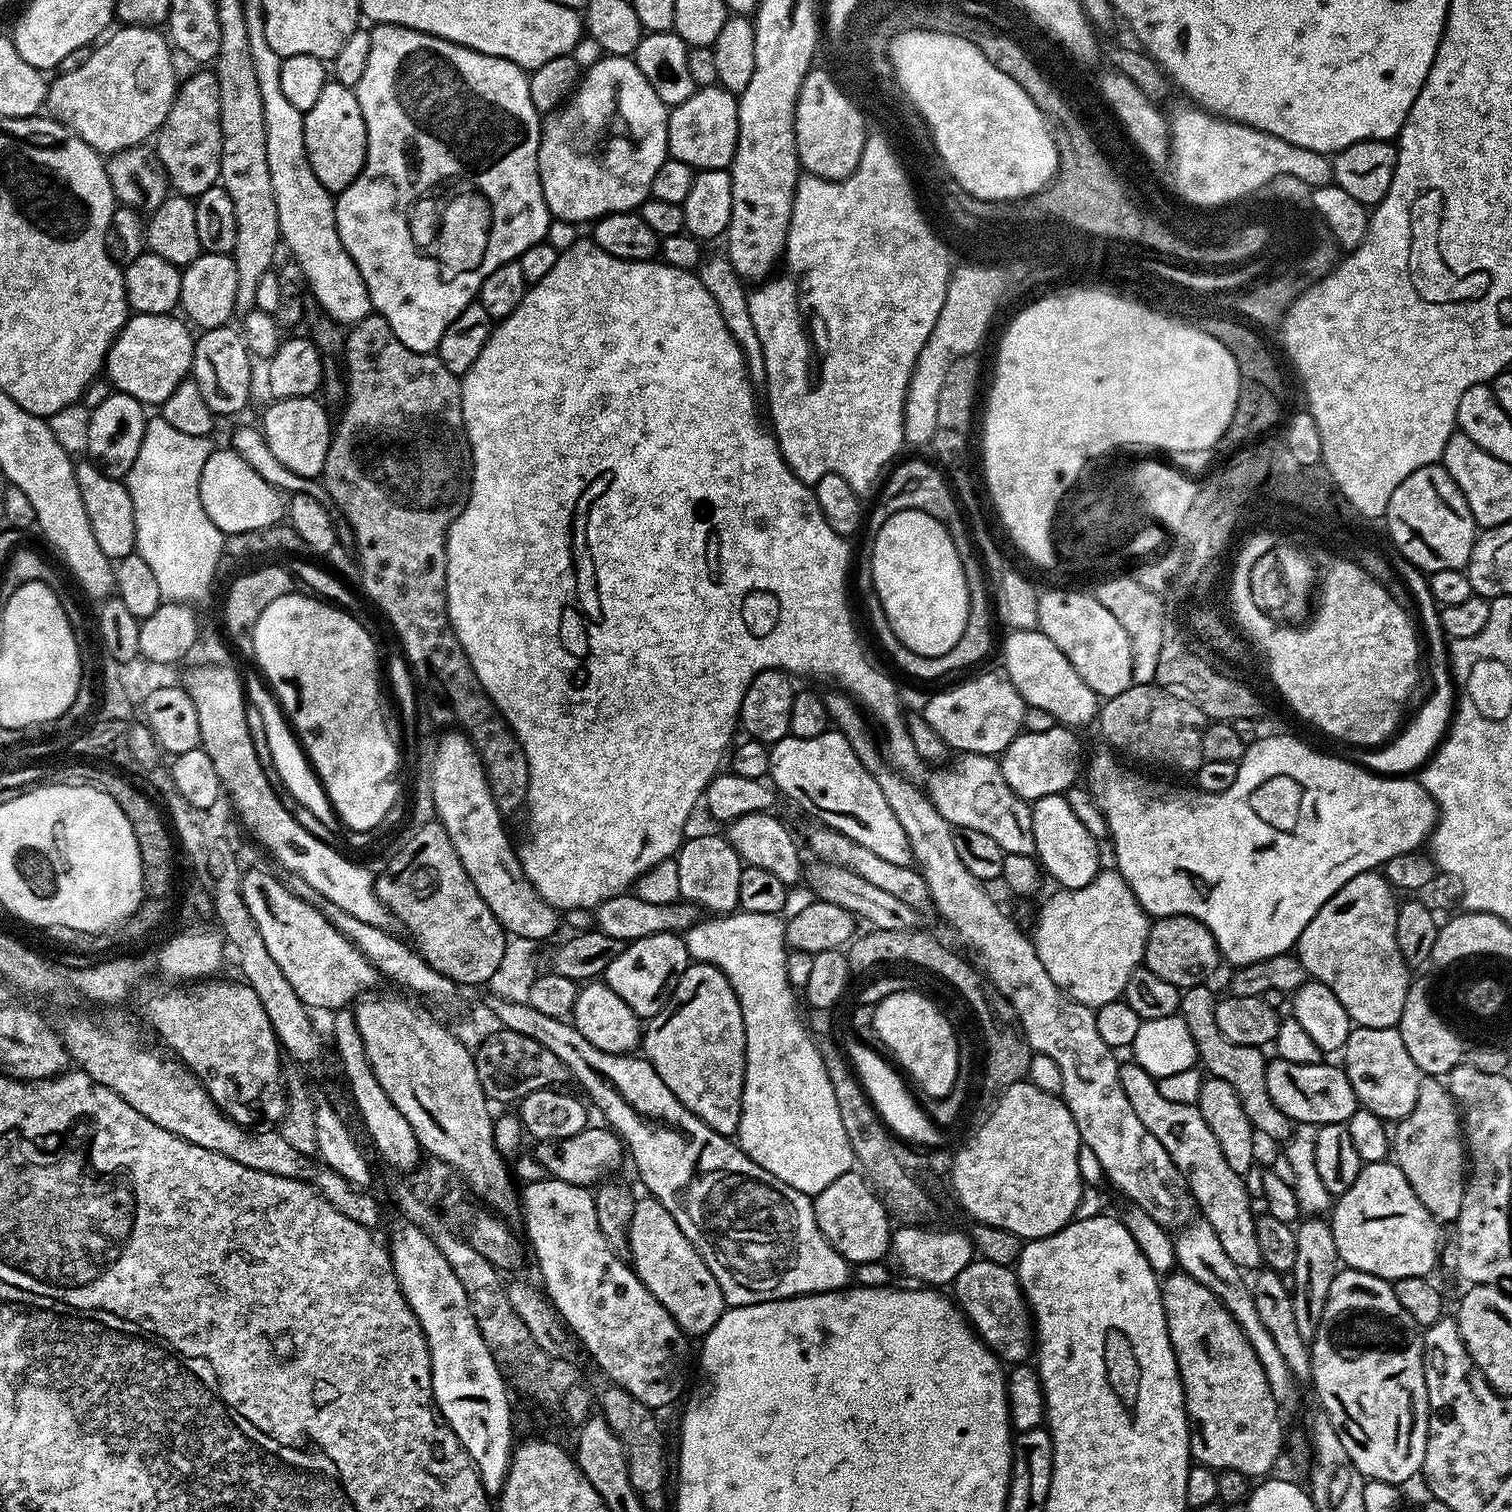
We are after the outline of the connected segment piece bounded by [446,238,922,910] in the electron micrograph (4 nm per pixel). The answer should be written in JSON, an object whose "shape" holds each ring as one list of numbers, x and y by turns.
{"shape":[[580,238,580,239,577,239,577,241,576,241,576,244,575,244,575,245,574,245,574,246,570,246,570,247,569,247,569,248,567,248,567,250,566,250,566,251,564,251,564,252,562,252,562,253,559,253,559,255,557,255,557,256,556,256,556,257,555,257,555,258,556,258,556,259,557,259,557,260,556,260,556,261,554,261,554,262,553,262,553,264,552,264,552,269,550,269,550,270,549,270,549,272,548,272,548,273,546,273,546,274,545,274,545,276,544,276,544,277,542,277,542,278,541,278,541,280,540,280,540,281,538,281,538,282,537,282,537,284,536,284,536,285,534,285,534,286,533,286,533,288,532,288,532,285,531,285,531,287,529,287,529,288,528,288,528,289,527,289,527,291,525,291,525,293,524,293,524,300,523,300,523,302,522,302,522,303,521,303,521,304,520,304,520,305,518,305,518,306,517,306,517,307,516,307,516,309,515,309,515,310,514,310,514,314,510,314,510,315,509,315,509,316,508,316,508,317,506,317,506,318,505,318,505,320,501,320,501,321,499,321,499,323,497,323,497,324,496,324,496,325,495,325,495,327,493,327,493,330,492,330,492,333,491,333,491,334,489,334,489,336,488,336,488,341,487,341,487,342,486,342,486,346,482,346,482,354,478,354,478,358,477,358,477,359,476,359,476,361,475,361,475,362,474,362,474,366,470,366,470,370,469,370,469,371,468,371,468,372,465,372,465,373,464,373,464,375,463,375,463,377,462,377,462,379,461,379,461,380,460,380,460,397,461,397,461,398,462,398,462,422,463,422,463,423,464,423,464,429,465,429,465,430,466,430,466,434,467,434,467,435,468,435,468,445,469,445,469,446,470,446,470,450,471,450,471,451,472,451,472,488,471,488,471,489,470,489,470,490,469,490,469,492,468,492,468,501,467,501,467,502,466,502,466,506,465,506,465,507,464,507,464,509,462,509,462,511,461,511,461,512,460,512,460,513,459,513,459,514,458,514,458,518,457,518,457,519,456,519,456,520,455,520,455,522,454,522,454,523,452,523,452,525,451,525,451,526,449,526,449,527,448,527,448,537,447,537,447,538,446,538,446,594,447,594,447,595,448,595,448,620,449,620,449,621,450,621,450,623,451,623,451,624,452,624,452,629,453,629,453,630,454,630,454,634,455,634,455,635,456,635,456,637,457,637,457,638,458,638,458,642,459,642,459,643,460,643,460,645,461,645,461,646,462,646,462,650,463,650,463,651,464,651,464,653,465,653,465,654,467,654,467,655,468,655,468,657,469,657,469,658,470,658,470,666,474,666,474,674,475,674,475,675,476,675,476,677,477,677,477,678,478,678,478,682,479,682,479,683,480,683,480,685,481,685,481,686,482,686,482,687,484,687,484,689,485,689,485,690,486,690,486,694,487,694,487,695,488,695,488,697,490,697,490,698,491,698,491,700,492,700,492,701,493,701,493,702,495,702,495,704,496,704,496,708,497,708,497,709,498,709,498,711,499,711,499,712,500,712,500,713,502,713,502,715,503,715,503,716,504,716,504,719,505,719,505,720,507,720,507,721,508,721,508,725,510,725,510,726,511,726,511,728,512,728,512,730,513,730,513,732,515,732,515,734,516,734,516,737,517,737,517,738,518,738,518,739,520,739,520,744,521,744,521,745,522,745,522,746,523,746,523,748,524,748,524,753,525,753,525,754,526,754,526,758,527,758,527,759,528,759,528,798,527,798,527,801,526,801,526,813,527,813,527,812,528,812,528,841,526,841,526,842,525,842,525,844,524,844,524,845,522,845,522,846,521,846,521,845,519,845,519,848,518,848,518,859,519,859,519,862,520,862,520,869,521,869,521,870,522,870,522,871,524,871,524,876,525,876,525,877,526,877,526,878,527,878,527,880,528,880,528,881,529,881,529,882,530,882,530,883,532,883,532,886,533,886,533,888,535,888,535,890,536,890,536,893,538,893,538,894,539,894,539,896,540,896,540,897,541,897,541,898,542,898,542,899,544,899,544,901,546,901,546,902,547,902,547,904,548,904,548,905,549,905,549,906,550,906,550,907,551,907,551,908,555,908,555,909,557,909,557,910,567,910,567,909,570,909,570,908,588,908,588,909,591,909,591,910,594,910,594,909,595,909,595,908,596,908,596,907,598,907,598,906,599,906,599,904,601,904,601,903,602,903,602,902,606,902,606,898,614,898,614,897,615,897,615,896,623,896,623,895,625,895,625,893,627,893,627,892,628,892,628,891,629,891,629,889,631,889,631,888,632,888,632,887,633,887,633,885,635,885,635,883,636,883,636,881,637,881,637,880,639,880,639,879,640,879,640,875,641,875,641,874,642,874,642,873,644,873,644,872,649,872,649,871,650,871,650,869,651,869,651,868,653,868,653,867,654,867,654,866,658,866,658,862,662,862,662,861,663,861,663,860,667,860,667,859,669,859,669,858,672,858,672,857,675,857,675,855,676,855,676,853,677,853,677,851,678,851,678,849,679,849,679,847,680,847,680,845,681,845,681,843,682,843,682,841,683,841,683,840,684,840,684,839,685,839,685,837,684,837,684,832,683,832,683,827,684,827,684,826,686,826,686,820,687,820,687,819,688,819,688,818,690,818,690,816,691,816,691,815,692,815,692,813,693,813,693,812,695,812,695,811,697,811,697,808,698,808,698,805,699,805,699,804,700,804,700,803,701,803,701,800,702,800,702,797,703,797,703,795,704,795,704,789,705,789,705,788,707,788,707,787,708,787,708,784,709,784,709,783,710,783,710,782,711,782,711,781,712,781,712,778,713,778,713,776,715,776,715,775,717,775,717,773,719,773,719,772,720,772,720,771,721,771,721,768,722,768,722,765,720,765,720,763,722,763,722,762,723,762,723,760,724,760,724,763,725,763,725,760,726,760,726,757,727,757,727,756,728,756,728,755,729,755,729,752,730,752,730,749,731,749,731,748,732,748,732,747,733,747,733,744,734,744,734,739,733,739,733,740,732,740,732,735,734,735,734,734,735,734,735,732,736,732,736,728,737,728,737,732,738,732,738,721,739,721,739,719,740,719,740,707,741,707,741,706,742,706,742,698,746,698,746,690,747,690,747,689,748,689,748,687,749,687,749,686,750,686,750,682,754,682,754,678,755,678,755,677,756,677,756,676,757,676,757,675,758,675,758,674,762,674,762,673,763,673,763,672,765,672,765,671,766,671,766,670,779,670,779,671,782,671,782,672,787,672,787,673,789,673,789,674,791,674,791,675,792,675,792,676,793,676,793,677,796,677,796,678,799,678,799,676,817,676,817,678,818,678,818,679,820,679,820,680,836,680,836,684,835,684,835,687,836,687,836,688,837,688,837,689,840,689,840,690,843,690,843,691,844,691,844,692,845,692,845,693,847,693,847,695,849,695,849,696,851,696,851,697,852,697,852,699,853,699,853,700,855,700,855,701,857,701,857,702,859,702,859,703,860,703,860,704,861,704,861,705,863,705,863,707,864,707,864,708,865,708,865,709,866,709,866,712,867,712,867,715,868,715,868,716,869,716,869,717,871,717,871,719,872,719,872,720,873,720,873,721,875,721,875,720,874,720,874,719,876,719,876,720,877,720,877,722,878,722,878,723,880,723,880,724,881,724,881,726,882,726,882,727,884,727,884,732,885,732,885,734,886,734,886,735,888,735,888,752,889,752,889,753,888,753,888,752,887,752,887,755,888,755,888,756,889,756,889,757,890,757,890,764,891,764,891,767,892,767,892,768,893,768,893,769,895,769,895,771,897,771,897,772,899,772,899,773,901,773,901,774,913,774,913,773,912,773,912,772,916,772,916,771,918,771,918,770,919,770,919,768,920,768,920,767,922,767,922,761,921,761,921,758,920,758,920,755,919,755,919,754,918,754,918,750,916,750,916,749,915,749,915,748,914,748,914,742,913,742,913,741,912,741,912,739,911,739,911,738,910,738,910,734,909,734,909,733,908,733,908,725,907,725,907,723,906,723,906,712,903,712,903,710,902,710,902,709,900,709,900,692,899,692,899,690,898,690,898,689,896,689,896,684,895,684,895,682,894,682,894,681,892,681,892,680,891,680,891,678,890,678,890,677,888,677,888,676,887,676,887,674,886,674,886,673,884,673,884,672,883,672,883,670,882,670,882,669,880,669,880,668,875,668,875,666,874,666,874,665,872,665,872,660,871,660,871,658,870,658,870,657,868,657,868,656,867,656,867,654,866,654,866,653,864,653,864,644,863,644,863,642,862,642,862,641,860,641,860,636,859,636,859,634,858,634,858,633,856,633,856,624,855,624,855,622,854,622,854,621,852,621,852,608,851,608,851,606,850,606,850,605,848,605,848,563,850,563,850,562,851,562,851,560,852,560,852,563,853,563,853,560,854,560,854,552,853,552,853,554,852,554,852,552,851,552,851,550,850,550,850,549,848,549,848,544,849,544,849,541,848,541,848,540,847,540,847,539,845,539,845,537,842,537,842,536,839,536,839,535,838,535,838,534,837,534,837,533,836,533,836,531,834,531,834,530,833,530,833,528,831,528,831,526,830,526,830,525,829,525,829,524,828,524,828,523,827,523,827,522,826,522,826,518,825,518,825,517,824,517,824,515,823,515,823,514,822,514,822,510,821,510,821,509,820,509,820,506,819,506,819,504,817,504,817,503,816,503,816,498,815,498,815,495,812,495,812,494,810,494,810,492,809,492,809,489,808,489,808,488,807,488,807,487,804,487,804,486,802,486,802,485,801,485,801,483,800,483,800,481,799,481,799,480,797,480,797,479,795,479,795,478,794,478,794,477,793,477,793,474,792,474,792,472,791,472,791,470,789,470,789,468,788,468,788,463,786,463,786,462,785,462,785,460,784,460,784,455,782,455,782,454,781,454,781,452,780,452,780,446,779,446,779,444,777,444,777,443,776,443,776,437,775,437,775,435,773,435,773,433,772,433,772,432,771,432,771,431,769,431,769,429,768,429,768,428,767,428,767,427,766,427,766,424,765,424,765,428,766,428,766,429,764,429,764,424,763,424,763,422,762,422,762,421,760,421,760,412,761,412,761,416,762,416,762,408,761,408,761,405,760,405,760,408,759,408,759,406,758,406,758,405,756,405,756,396,755,396,755,394,754,394,754,393,752,393,752,387,754,387,754,381,753,381,753,379,752,379,752,377,751,377,751,376,749,376,749,374,748,374,748,367,747,367,747,366,746,366,746,362,745,362,745,361,744,361,744,355,743,355,743,354,742,354,742,350,741,350,741,349,740,349,740,347,739,347,739,346,738,346,738,342,737,342,737,341,736,341,736,339,735,339,735,338,734,338,734,334,730,334,730,330,726,330,726,322,722,322,722,314,721,314,721,313,720,313,720,311,719,311,719,310,718,310,718,306,717,306,717,305,716,305,716,303,715,303,715,302,714,302,714,298,710,298,710,290,706,290,706,286,702,286,702,282,701,282,701,281,700,281,700,277,699,277,699,275,697,275,697,273,696,273,696,272,695,272,695,271,692,271,692,270,689,270,689,269,686,269,686,268,675,268,675,266,674,266,674,265,673,265,673,264,665,264,665,263,663,263,663,262,657,262,657,261,656,261,656,260,655,260,655,259,650,259,650,260,623,260,623,259,622,259,622,258,614,258,614,254,606,254,606,250,602,250,602,249,601,249,601,248,600,248,600,247,599,247,599,246,598,246,598,245,596,245,596,244,595,244,595,243,593,243,593,241,592,241,592,240,591,240,591,239,588,239,588,238,586,238,586,240,584,240,584,238]]}

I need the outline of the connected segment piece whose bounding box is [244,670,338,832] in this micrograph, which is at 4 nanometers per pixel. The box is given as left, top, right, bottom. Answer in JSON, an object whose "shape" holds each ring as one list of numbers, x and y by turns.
{"shape":[[251,671,248,674,246,672,244,676,246,696,249,703,258,710,262,722,265,723,266,744,270,749,273,773,276,772,283,791,288,792,300,805,305,806,306,810,318,818,329,832,335,831,338,826,338,817,328,800,323,784,320,783,319,777,315,773,315,769,311,767,291,723,287,720,275,695,265,684,263,677,257,671]]}

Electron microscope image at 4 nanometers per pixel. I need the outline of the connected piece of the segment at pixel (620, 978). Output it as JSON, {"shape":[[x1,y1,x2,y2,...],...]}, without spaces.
{"shape":[[675,932,650,934,625,946,618,958,610,962,603,979,612,987,614,994,618,994,618,998,622,998,622,1002,634,1010,636,1016,651,1018,666,1006,689,963,688,947,683,935]]}

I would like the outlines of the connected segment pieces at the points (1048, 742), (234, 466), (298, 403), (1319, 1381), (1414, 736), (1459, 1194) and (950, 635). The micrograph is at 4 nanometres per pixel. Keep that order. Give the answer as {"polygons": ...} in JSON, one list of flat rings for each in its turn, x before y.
{"polygons":[[[1057,726,1041,732,1021,731,1019,736,1010,742,1008,749,999,757,1002,778,1006,778,1006,786,1014,790,1023,800,1035,802,1047,796,1059,796,1077,783,1082,776,1082,760,1080,764,1080,740,1075,731,1067,726]],[[228,446,217,447,210,458,206,458,206,466,202,466,200,475,200,497,210,522,225,534,279,524,286,516,286,500,282,492,266,482,249,462]],[[291,396,285,400,273,399,271,403,272,405,264,412,264,424,262,423,264,438,269,444,271,453,278,458,282,466,286,466,287,470,293,471,294,474,319,477,323,473,326,454,332,441,330,420,328,424,328,416,323,408,325,405,319,399,310,396]],[[1345,1267,1337,1271,1334,1282,1330,1282,1330,1294,1326,1294,1326,1310,1322,1310,1322,1322,1318,1322,1318,1334,1310,1341,1312,1354,1312,1375,1310,1384,1316,1387,1316,1396,1324,1407,1323,1415,1328,1423,1334,1426,1342,1446,1346,1446,1346,1454,1350,1454,1350,1462,1368,1480,1381,1480,1387,1484,1403,1486,1412,1475,1419,1473,1424,1467,1426,1458,1426,1438,1428,1437,1428,1395,1426,1394,1426,1378,1424,1377,1424,1337,1421,1325,1406,1314,1402,1302,1398,1302,1395,1287,1380,1276,1366,1274,1362,1270]],[[1420,586,1420,589,1413,594,1410,615,1416,625,1422,660,1426,665,1426,672,1428,668,1428,680,1432,683,1432,689,1429,690,1428,697,1421,702,1420,709,1417,710,1416,717,1412,721,1409,719,1391,740,1379,746,1369,747,1365,751,1368,753,1365,754,1364,760,1362,759,1363,767,1373,774,1415,773,1417,769,1427,764,1433,752,1439,748,1440,741,1447,733,1448,725,1452,723,1454,681,1450,671,1450,656,1446,651,1446,637,1444,627,1440,625,1438,605,1427,587]],[[1423,1075,1413,1110,1397,1123,1396,1136,1392,1141,1393,1161,1406,1175,1427,1212,1439,1223,1455,1223,1461,1214,1468,1159,1459,1109,1447,1092,1445,1083,1439,1077]],[[902,510,886,520,878,530,878,536,871,540,872,549,872,583,871,591,880,602,881,610,886,614,888,625,901,640,902,645,924,656,947,656,962,630,966,630,968,621,968,578,964,564,960,561,961,549,954,546,946,526,923,513,922,510]]]}

